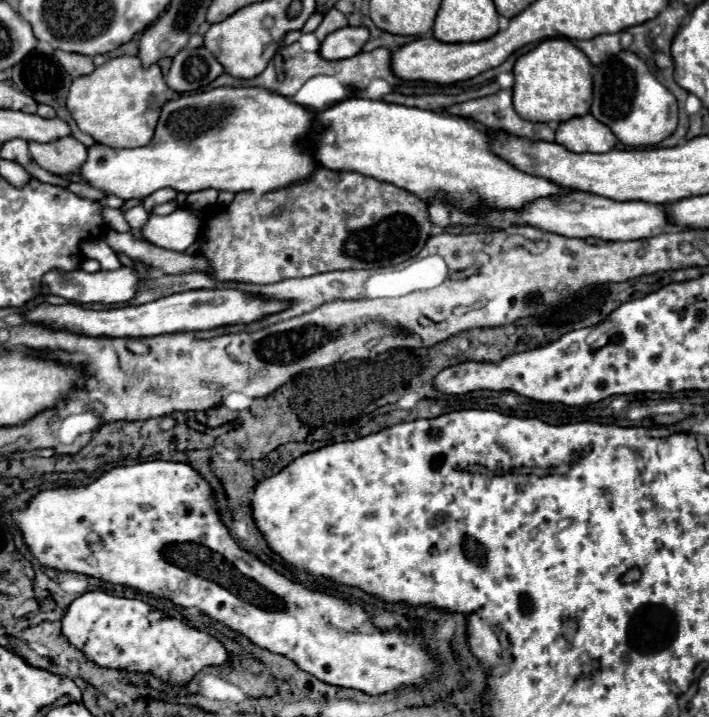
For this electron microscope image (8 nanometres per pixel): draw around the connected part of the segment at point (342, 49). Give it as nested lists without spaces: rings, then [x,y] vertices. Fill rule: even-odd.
[[[342,27],[342,29],[330,33],[322,41],[318,53],[328,61],[348,59],[348,57],[358,55],[366,41],[368,41],[368,29],[366,27]]]

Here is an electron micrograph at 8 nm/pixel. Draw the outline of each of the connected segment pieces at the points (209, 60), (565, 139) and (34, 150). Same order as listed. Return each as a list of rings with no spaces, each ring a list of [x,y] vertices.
[[[186,47],[172,59],[172,67],[166,81],[168,87],[172,87],[174,91],[190,93],[204,89],[222,73],[224,69],[206,47]]]
[[[588,113],[560,123],[556,129],[556,143],[572,153],[608,153],[616,147],[616,137]]]
[[[64,137],[54,143],[28,143],[32,159],[46,171],[54,175],[80,173],[88,159],[86,147],[74,137]]]

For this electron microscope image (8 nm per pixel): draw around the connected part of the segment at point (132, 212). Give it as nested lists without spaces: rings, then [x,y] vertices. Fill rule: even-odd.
[[[136,205],[136,207],[128,209],[128,211],[124,213],[124,217],[126,217],[128,225],[130,225],[130,233],[136,235],[136,239],[144,239],[142,227],[144,227],[144,223],[146,223],[148,217],[150,217],[150,213],[144,209],[144,205]]]

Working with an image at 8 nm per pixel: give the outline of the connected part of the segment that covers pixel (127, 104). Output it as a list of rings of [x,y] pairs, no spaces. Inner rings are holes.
[[[124,55],[106,61],[90,75],[74,79],[66,105],[80,131],[94,137],[96,143],[108,147],[144,147],[152,141],[162,105],[166,103],[166,89],[164,77],[160,87],[158,65],[144,69],[140,59]]]

